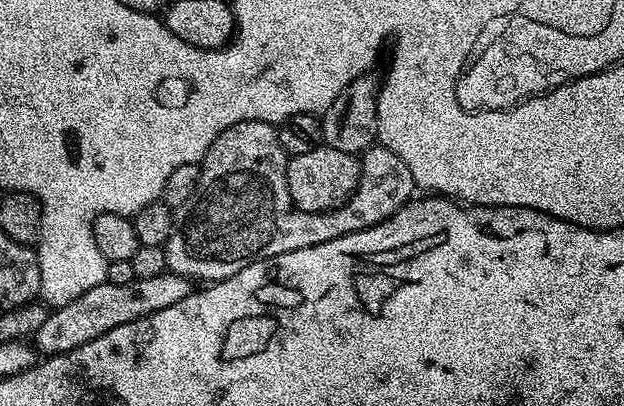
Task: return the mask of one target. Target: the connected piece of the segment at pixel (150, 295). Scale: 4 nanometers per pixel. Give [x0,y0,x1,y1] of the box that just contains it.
[35,270,193,357]

